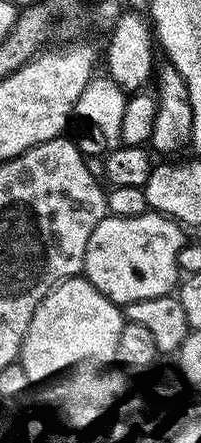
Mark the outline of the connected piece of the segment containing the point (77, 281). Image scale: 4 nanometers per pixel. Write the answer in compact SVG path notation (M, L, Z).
M86 277L65 278L43 297L41 304L37 304L37 312L33 312L33 320L29 320L24 334L18 361L23 363L33 384L50 383L63 376L58 374L78 366L110 367L107 365L117 359L117 340L121 340L124 321L122 309L110 302Z

